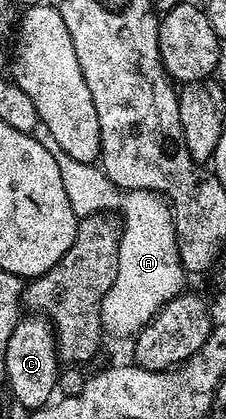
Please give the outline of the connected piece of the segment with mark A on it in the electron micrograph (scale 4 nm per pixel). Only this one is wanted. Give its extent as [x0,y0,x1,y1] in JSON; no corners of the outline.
[31,123,187,315]

